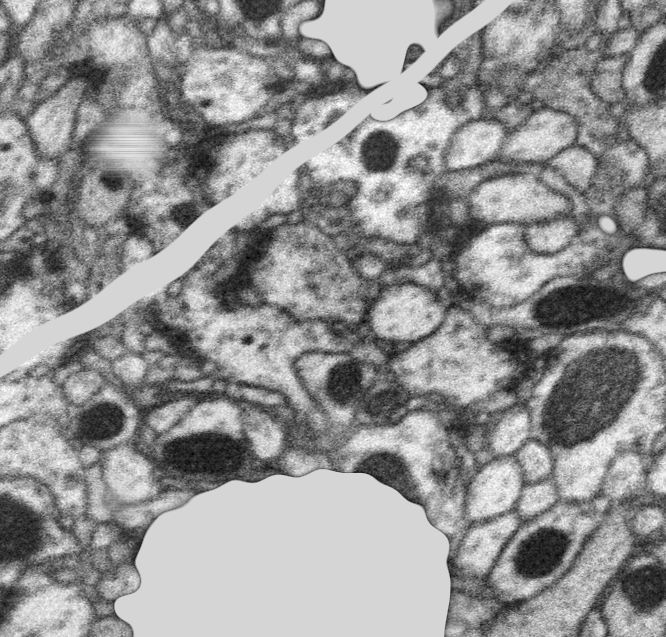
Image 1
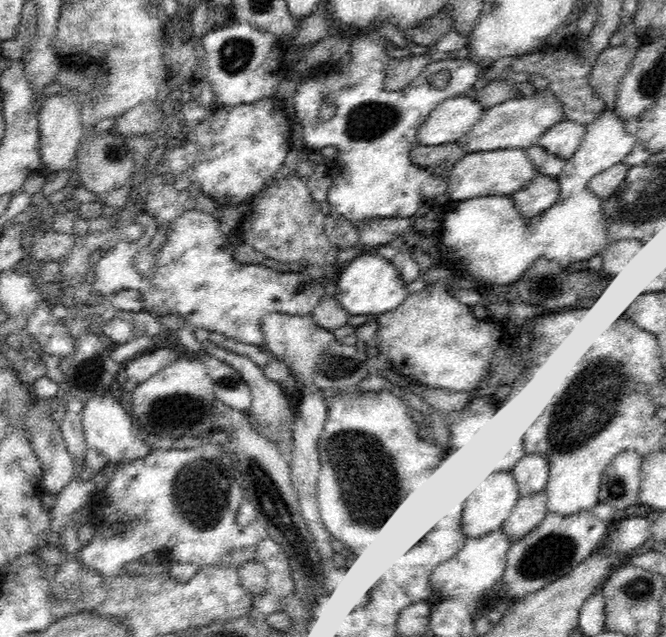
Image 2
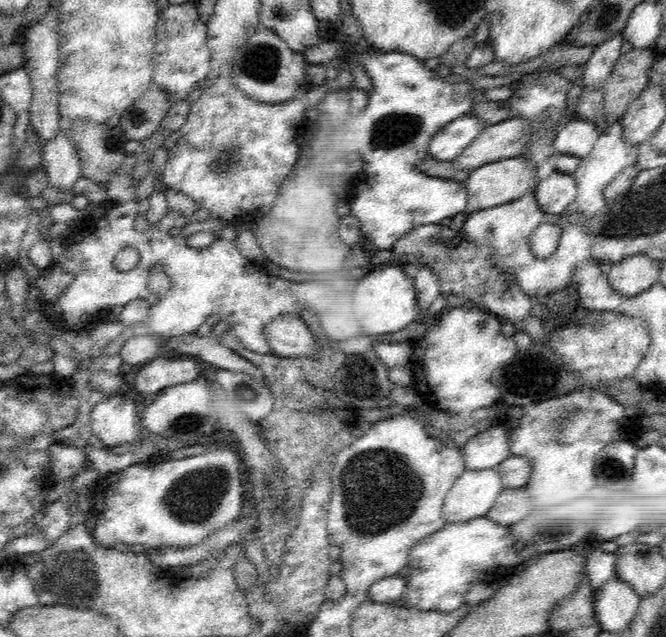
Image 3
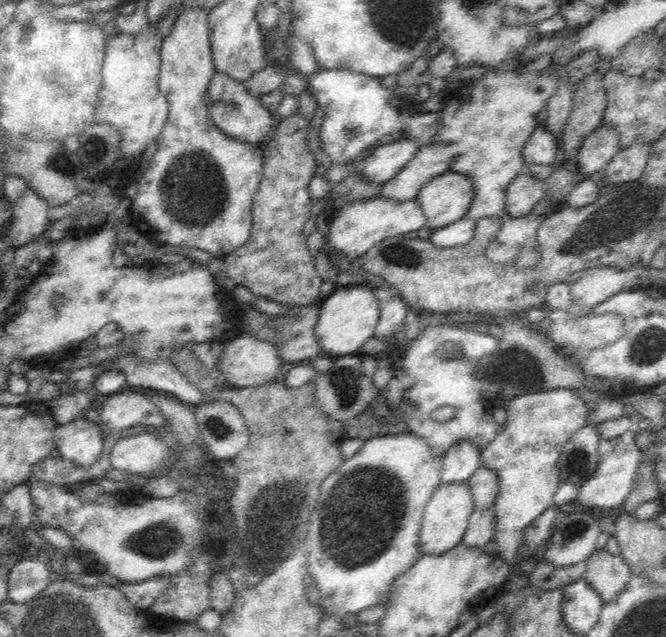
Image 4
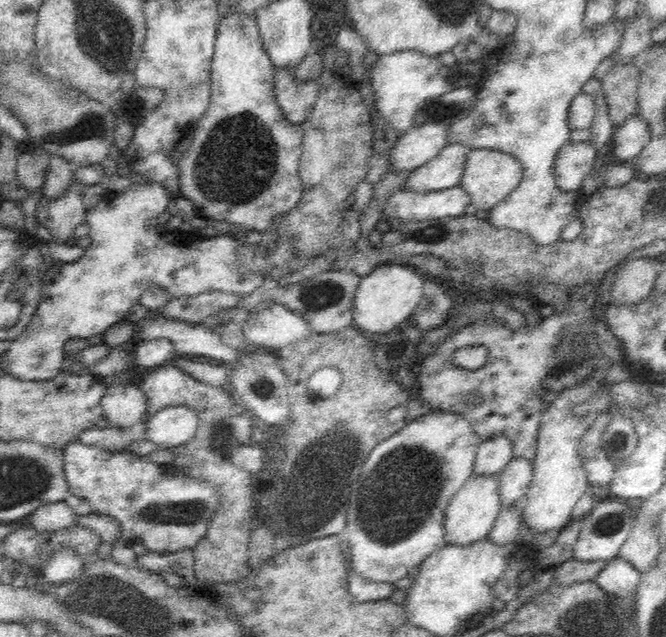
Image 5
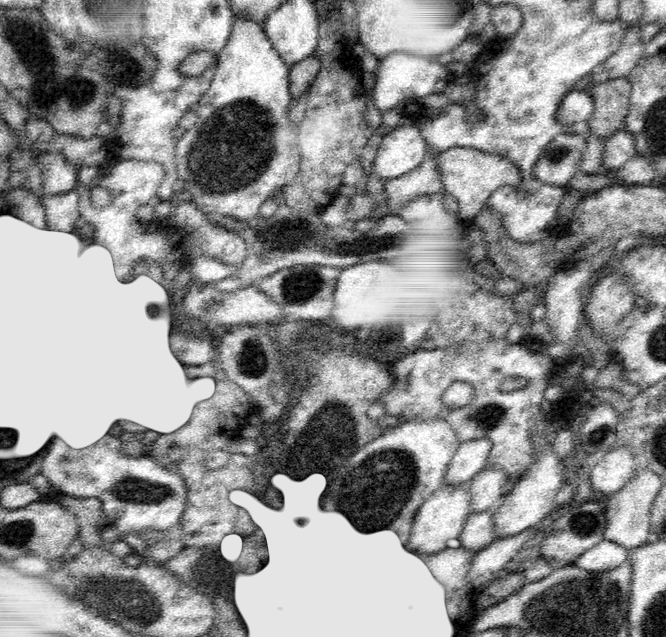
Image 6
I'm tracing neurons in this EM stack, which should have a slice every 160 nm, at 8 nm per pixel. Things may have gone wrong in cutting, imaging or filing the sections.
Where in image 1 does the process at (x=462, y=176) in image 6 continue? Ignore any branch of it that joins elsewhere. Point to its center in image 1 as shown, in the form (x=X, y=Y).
(x=512, y=199)

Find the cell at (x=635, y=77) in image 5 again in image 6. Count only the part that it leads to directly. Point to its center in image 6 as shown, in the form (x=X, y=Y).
(x=611, y=99)

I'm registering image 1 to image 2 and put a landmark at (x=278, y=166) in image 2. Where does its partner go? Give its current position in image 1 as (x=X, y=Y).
(x=292, y=196)

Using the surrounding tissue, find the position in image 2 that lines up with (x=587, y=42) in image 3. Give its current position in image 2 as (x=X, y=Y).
(x=574, y=35)

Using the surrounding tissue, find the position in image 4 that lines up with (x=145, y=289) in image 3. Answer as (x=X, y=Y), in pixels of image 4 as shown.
(x=115, y=325)

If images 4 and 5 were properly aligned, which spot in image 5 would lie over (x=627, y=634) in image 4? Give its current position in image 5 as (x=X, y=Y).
(x=664, y=624)

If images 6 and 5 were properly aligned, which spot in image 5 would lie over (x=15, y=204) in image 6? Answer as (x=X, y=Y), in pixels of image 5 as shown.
(x=19, y=216)

